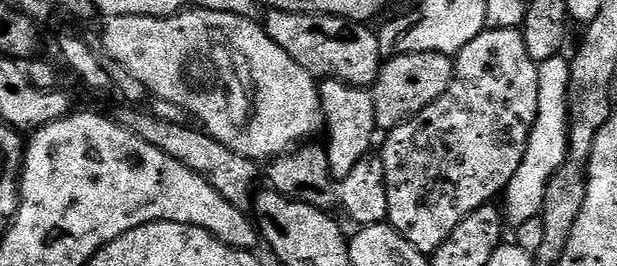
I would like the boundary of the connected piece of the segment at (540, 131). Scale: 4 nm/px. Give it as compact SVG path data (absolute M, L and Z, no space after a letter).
M557 56L539 63L536 122L532 125L522 164L518 164L518 172L514 172L502 195L502 214L509 227L524 226L535 214L537 217L543 211L548 181L568 159L568 85L571 75L572 68L567 57Z

